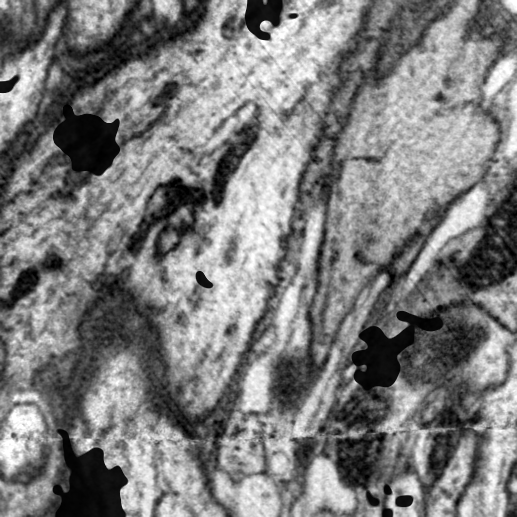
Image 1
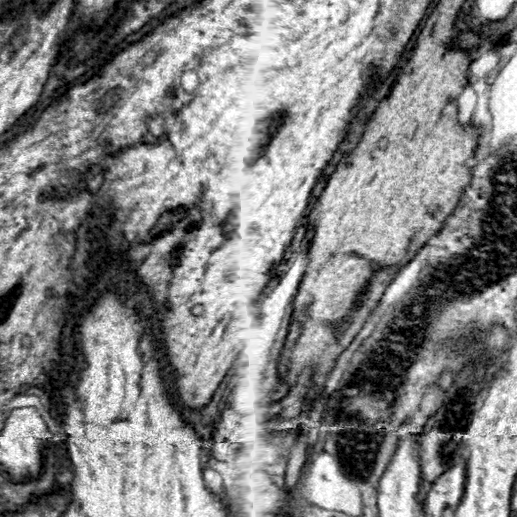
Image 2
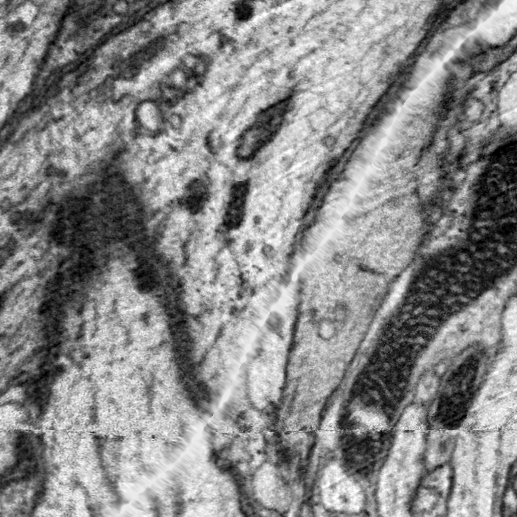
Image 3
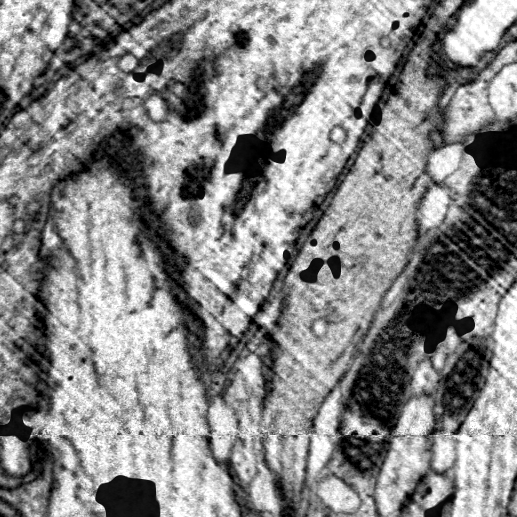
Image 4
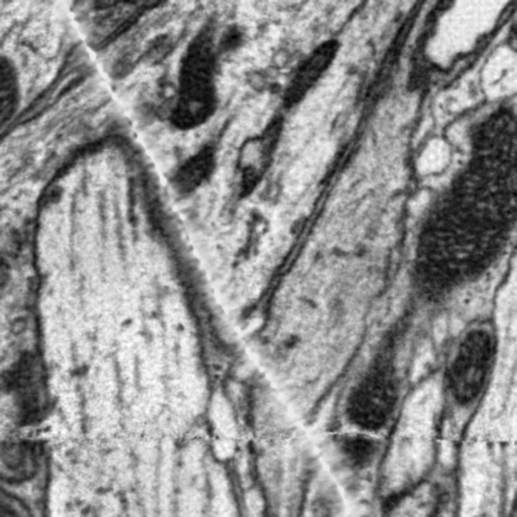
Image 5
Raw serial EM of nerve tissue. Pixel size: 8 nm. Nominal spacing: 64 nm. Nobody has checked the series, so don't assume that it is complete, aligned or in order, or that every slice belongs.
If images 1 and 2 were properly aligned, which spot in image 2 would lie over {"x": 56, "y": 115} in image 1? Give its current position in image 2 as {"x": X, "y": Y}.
{"x": 55, "y": 116}

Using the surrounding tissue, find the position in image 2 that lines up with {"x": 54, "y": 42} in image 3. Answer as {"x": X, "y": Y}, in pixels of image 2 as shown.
{"x": 61, "y": 51}

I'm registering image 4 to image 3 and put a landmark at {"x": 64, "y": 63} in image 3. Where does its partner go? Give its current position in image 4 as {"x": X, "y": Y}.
{"x": 71, "y": 64}

